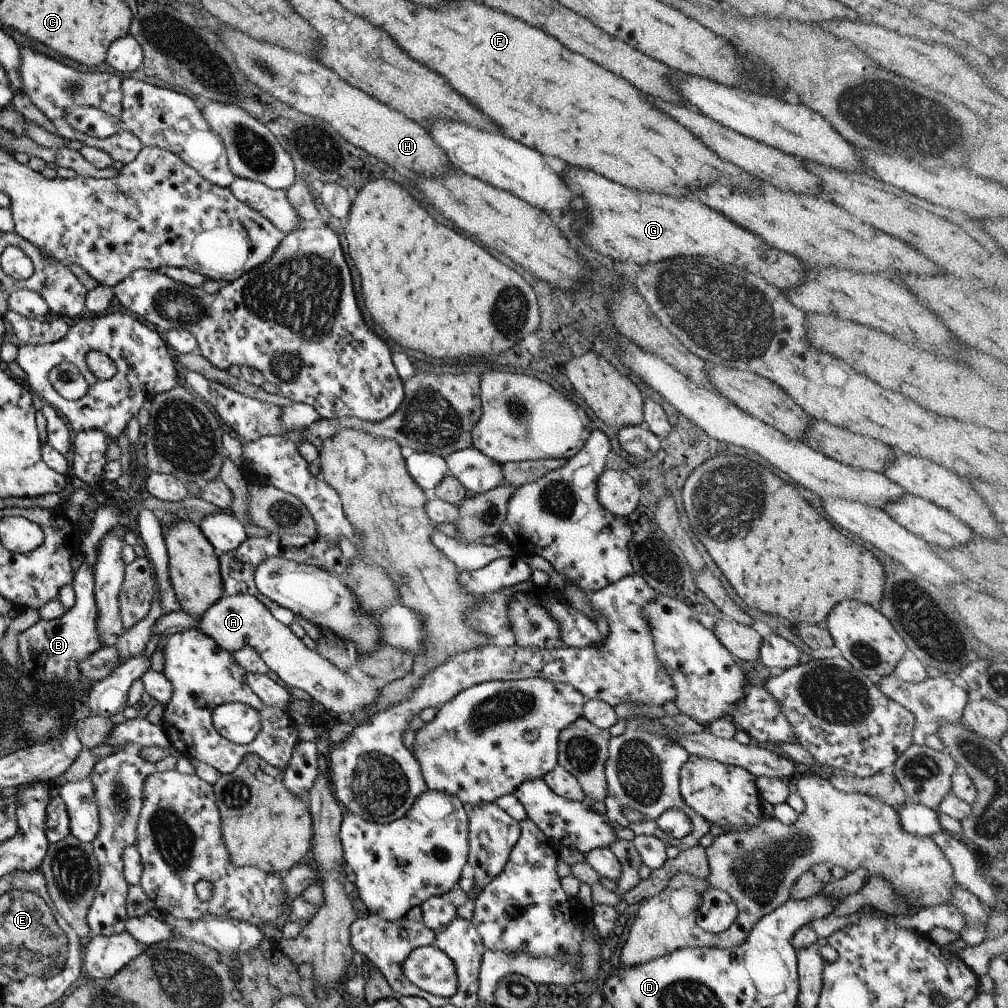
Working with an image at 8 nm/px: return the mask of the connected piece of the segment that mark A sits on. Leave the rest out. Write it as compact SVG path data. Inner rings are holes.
M249 594L223 595L200 617L190 616L181 609L163 614L161 618L157 618L157 626L153 626L152 636L176 634L187 628L201 630L219 648L229 653L249 646L265 662L266 669L276 674L277 679L288 687L307 693L321 711L329 710L338 718L350 717L361 712L364 706L373 704L381 692L381 688L371 684L371 678L368 675L359 680L353 679L350 674L343 674L341 670L337 670L316 651L306 648L289 627L277 622L269 610L257 598Z

